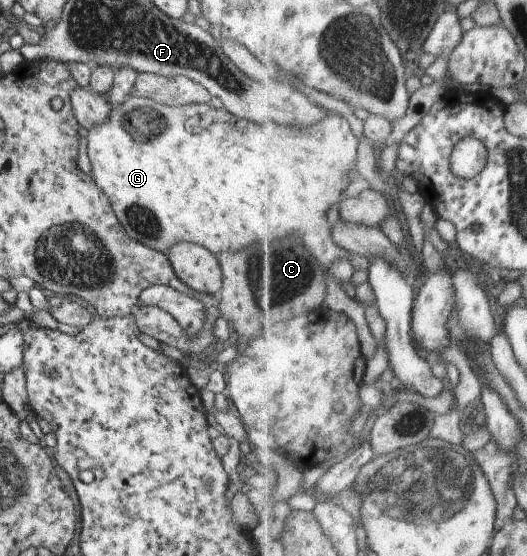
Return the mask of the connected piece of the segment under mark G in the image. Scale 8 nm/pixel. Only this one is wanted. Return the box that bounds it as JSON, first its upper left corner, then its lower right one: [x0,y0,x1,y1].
[86,95,360,275]

